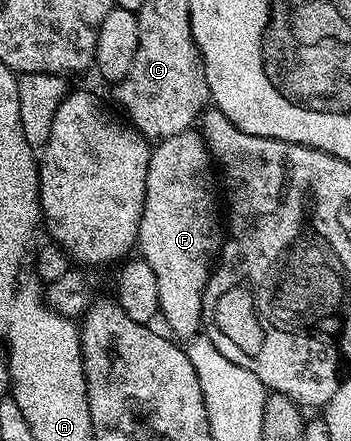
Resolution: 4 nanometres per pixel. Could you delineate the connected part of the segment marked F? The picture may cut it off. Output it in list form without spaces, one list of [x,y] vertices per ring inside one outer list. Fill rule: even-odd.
[[[200,130],[175,133],[175,137],[160,140],[149,152],[145,204],[137,234],[139,255],[155,272],[160,318],[165,318],[178,340],[185,339],[181,341],[192,340],[202,330],[203,293],[223,242],[213,175],[215,179],[213,157]]]

